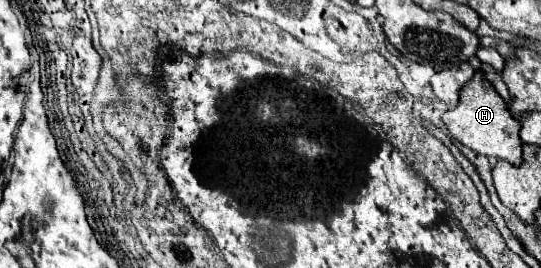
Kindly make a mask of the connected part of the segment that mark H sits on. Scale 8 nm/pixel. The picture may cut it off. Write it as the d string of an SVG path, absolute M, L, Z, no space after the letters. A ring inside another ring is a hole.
M475 73L475 77L465 83L459 93L459 103L443 113L443 123L449 133L461 141L465 147L495 159L505 159L513 165L521 165L521 137L519 137L519 121L511 117L505 101L493 89L493 85L483 77L483 73Z

